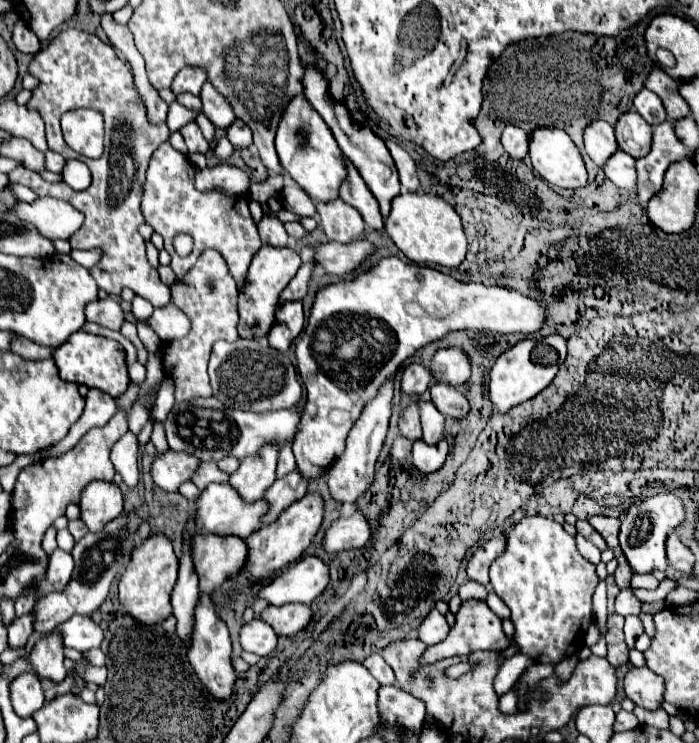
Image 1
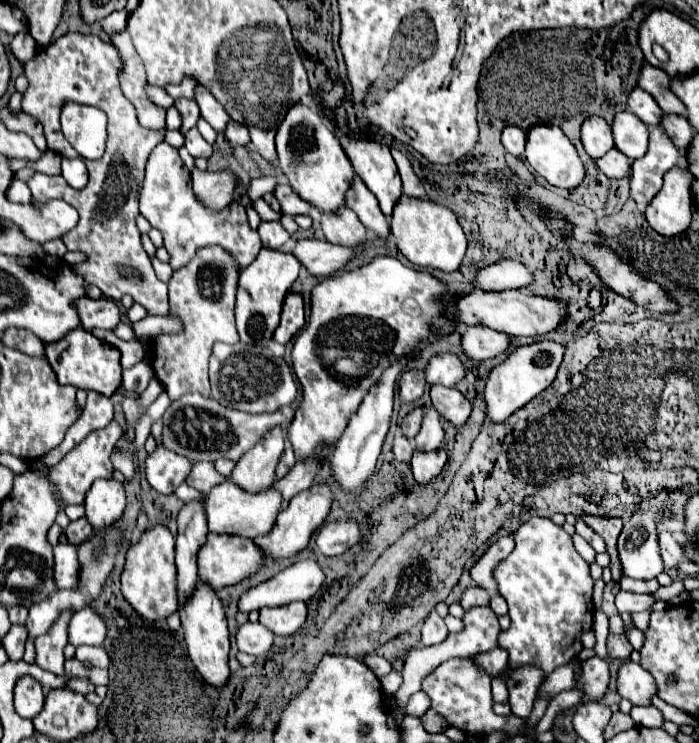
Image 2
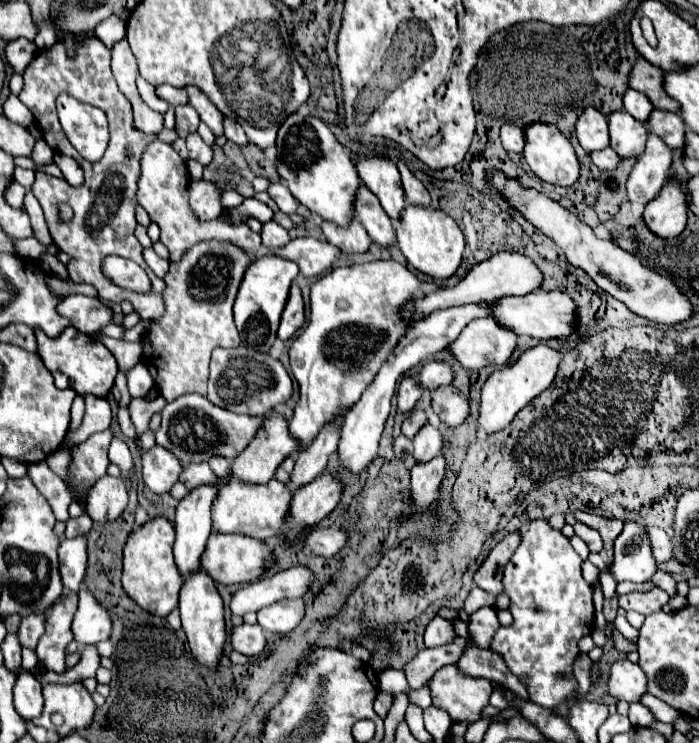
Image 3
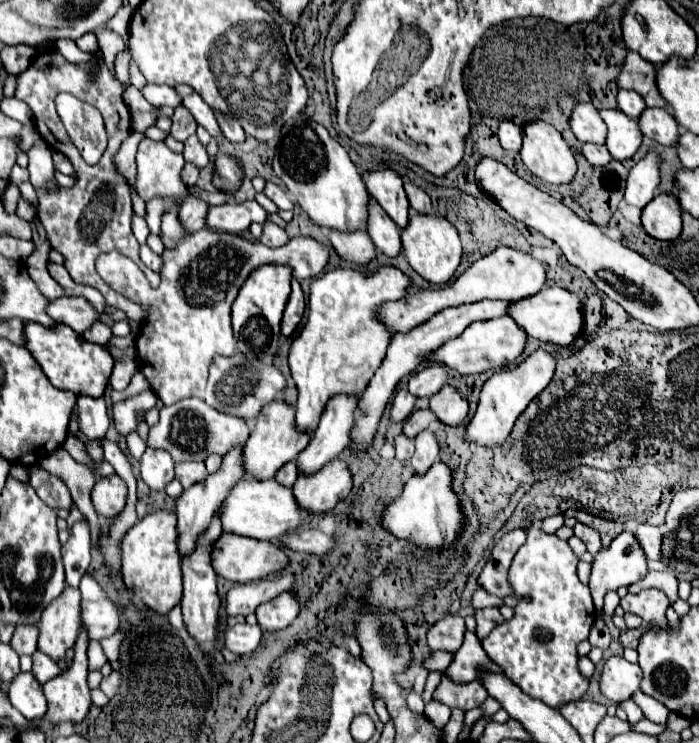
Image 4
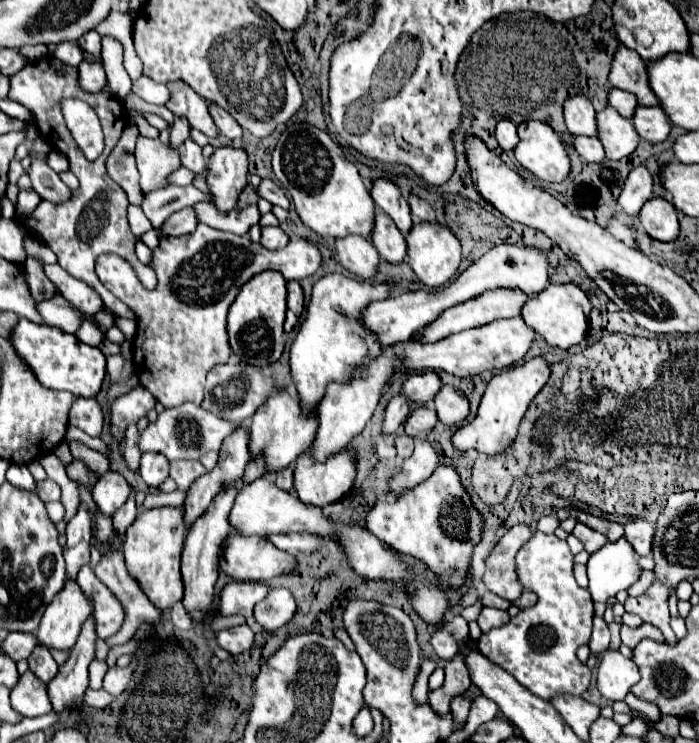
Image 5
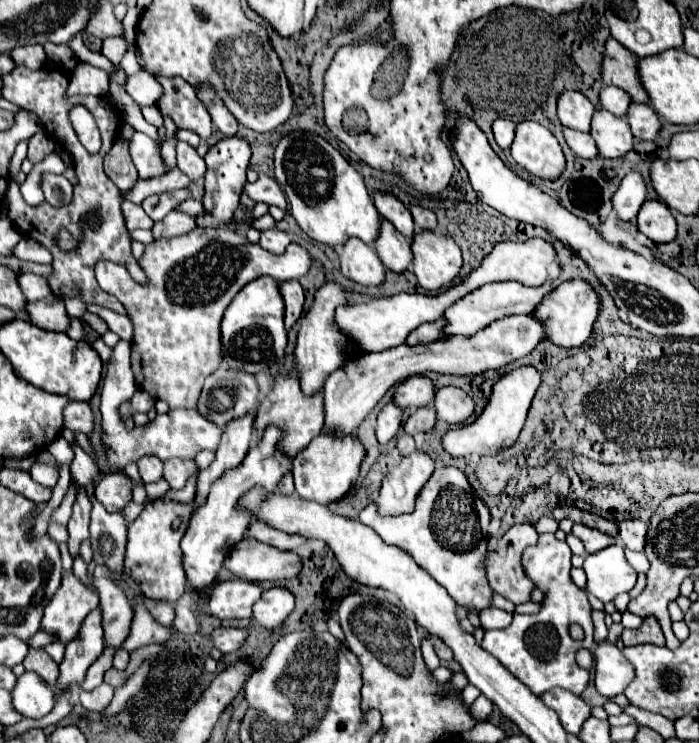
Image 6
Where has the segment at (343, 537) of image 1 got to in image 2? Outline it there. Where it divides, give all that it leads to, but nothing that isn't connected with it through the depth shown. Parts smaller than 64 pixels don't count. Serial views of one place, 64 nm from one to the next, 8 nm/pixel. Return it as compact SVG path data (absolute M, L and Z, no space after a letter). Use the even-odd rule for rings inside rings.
M336 520L324 524L318 532L316 546L324 556L338 556L362 542L362 530L356 520Z

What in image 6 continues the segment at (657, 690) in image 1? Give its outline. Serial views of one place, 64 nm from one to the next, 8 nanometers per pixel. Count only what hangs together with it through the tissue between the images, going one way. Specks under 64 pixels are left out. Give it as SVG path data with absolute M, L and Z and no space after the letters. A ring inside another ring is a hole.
M608 640L594 648L594 656L596 656L596 678L594 678L596 690L606 698L624 694L626 686L636 676L632 664Z

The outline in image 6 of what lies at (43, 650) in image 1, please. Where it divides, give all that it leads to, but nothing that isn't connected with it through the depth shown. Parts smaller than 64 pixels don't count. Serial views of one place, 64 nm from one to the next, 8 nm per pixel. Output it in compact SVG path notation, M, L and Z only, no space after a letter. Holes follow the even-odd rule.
M64 572L62 586L44 610L42 632L54 634L60 644L68 644L78 636L80 624L96 606L96 592L86 588L72 572Z

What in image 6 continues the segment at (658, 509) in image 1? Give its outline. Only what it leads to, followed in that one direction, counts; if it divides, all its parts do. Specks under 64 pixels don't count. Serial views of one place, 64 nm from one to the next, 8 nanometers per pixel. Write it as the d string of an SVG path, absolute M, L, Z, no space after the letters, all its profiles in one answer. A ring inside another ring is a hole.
M620 544L588 554L584 560L584 572L588 576L586 590L604 604L612 602L620 592L630 592L638 576L638 572L628 564L624 546Z

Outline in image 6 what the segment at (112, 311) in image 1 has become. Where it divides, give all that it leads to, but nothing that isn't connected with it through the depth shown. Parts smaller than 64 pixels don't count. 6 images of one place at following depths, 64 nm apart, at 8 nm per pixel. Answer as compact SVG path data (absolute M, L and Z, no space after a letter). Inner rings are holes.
M54 294L38 302L28 302L28 318L32 324L44 330L66 332L70 328L70 316L66 312L64 300Z

